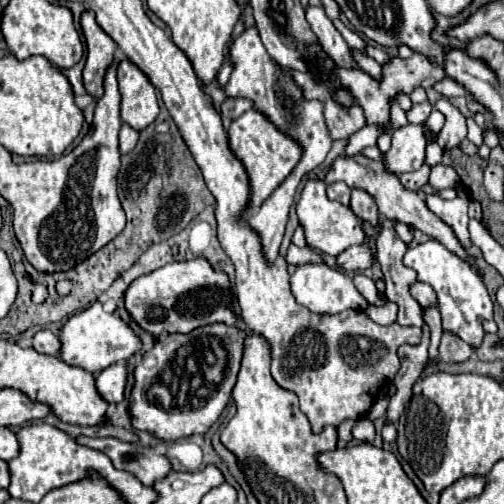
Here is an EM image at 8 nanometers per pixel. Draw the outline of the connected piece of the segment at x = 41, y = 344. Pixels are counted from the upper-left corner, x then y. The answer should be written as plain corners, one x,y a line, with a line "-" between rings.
38,330
32,338
32,348
42,352
42,354
52,354
52,356
58,356
60,352
60,340
58,340
58,334
52,332
52,330

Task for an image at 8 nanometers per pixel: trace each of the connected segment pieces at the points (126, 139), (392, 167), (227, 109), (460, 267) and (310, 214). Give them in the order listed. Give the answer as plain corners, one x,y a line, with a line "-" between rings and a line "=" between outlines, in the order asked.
124,124
122,130
120,130
120,152
122,154
132,152
134,146
136,146
136,142
138,142
138,132
132,130
128,124
=
408,124
392,132
392,148
382,156
384,168
392,174
404,174
418,170
424,164
424,148
428,140
424,138
420,126
=
226,98
222,108
220,108
220,112
222,112
222,116
226,116
230,120
236,120
238,116
242,116
250,108
252,108
250,100
244,100
244,98
=
428,240
418,246
410,246
404,256
404,264
416,270
420,282
428,282
434,288
438,296
438,306
442,310
444,330
454,332
456,336
460,336
464,342
468,342
474,348
480,346
484,338
482,322
492,320
492,300
486,292
486,286
480,274
474,272
472,266
464,262
462,258
458,258
454,252
446,250
438,240
=
308,180
302,196
296,204
296,214
300,220
300,226
304,228
304,236
308,246
314,246
316,250
330,254
330,256
338,256
340,252
344,252
348,246
352,244
362,244
366,240
362,222
358,220
358,216
352,212
350,206
344,206
336,200
328,200
326,198
326,190
324,190
324,182
320,180

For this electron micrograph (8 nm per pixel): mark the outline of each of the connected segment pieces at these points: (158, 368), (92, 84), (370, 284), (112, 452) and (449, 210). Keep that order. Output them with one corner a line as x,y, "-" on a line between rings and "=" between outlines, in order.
210,324
196,328
192,334
168,334
156,340
154,348
134,368
132,426
166,442
208,432
230,400
240,370
242,342
240,328
226,324
=
92,10
82,14
82,32
86,38
88,58
84,66
84,88
90,96
100,98
104,94
102,80
106,68
112,64
116,54
116,42
98,26
=
356,274
356,276
354,276
354,284
356,284
358,292
360,292
370,304
374,304
374,306
384,306
384,304
386,304
386,298
380,298
380,296
378,296
378,290
376,290
376,286
374,286
374,280
370,280
368,276
=
76,436
78,444
100,450
106,454
118,470
130,472
136,476
144,486
152,486
156,480
164,478
172,468
168,458
158,452
156,448
148,448
144,444
128,444
116,438
90,438
90,436
=
428,194
428,200
426,200
428,208
442,220
446,222
456,238
460,240
460,244
468,250
472,240
470,240
470,232
468,232
468,198
454,198
454,200
442,200
440,196
436,194

